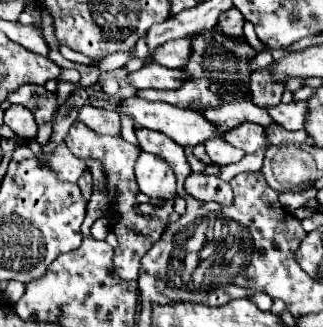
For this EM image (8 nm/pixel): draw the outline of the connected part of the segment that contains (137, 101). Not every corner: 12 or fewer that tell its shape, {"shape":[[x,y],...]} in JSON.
{"shape":[[125,98],[117,110],[179,146],[225,138],[201,112]]}

